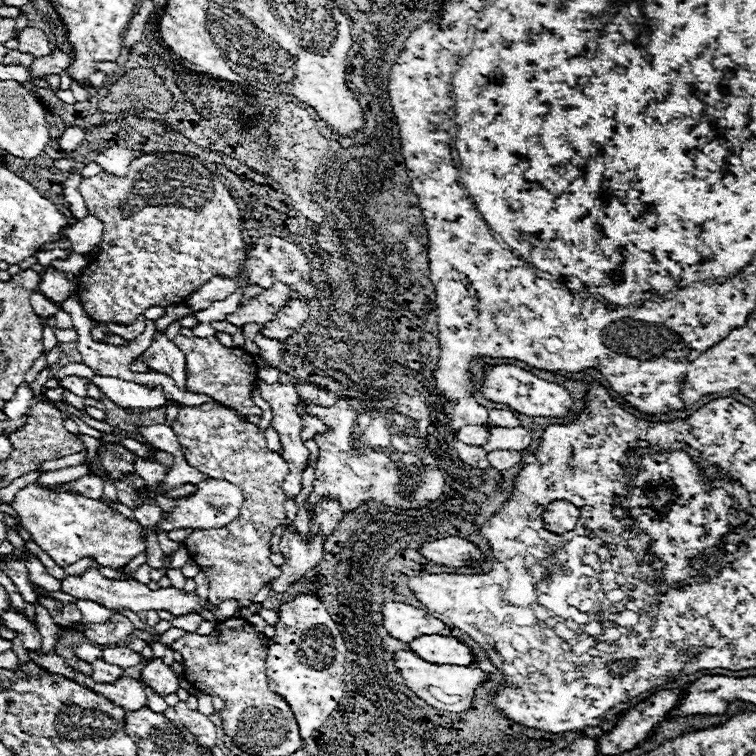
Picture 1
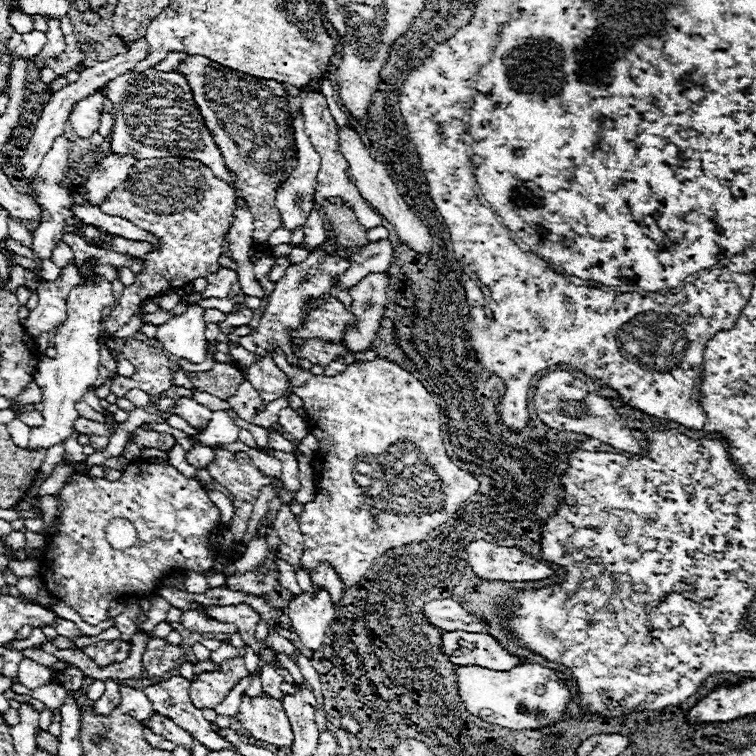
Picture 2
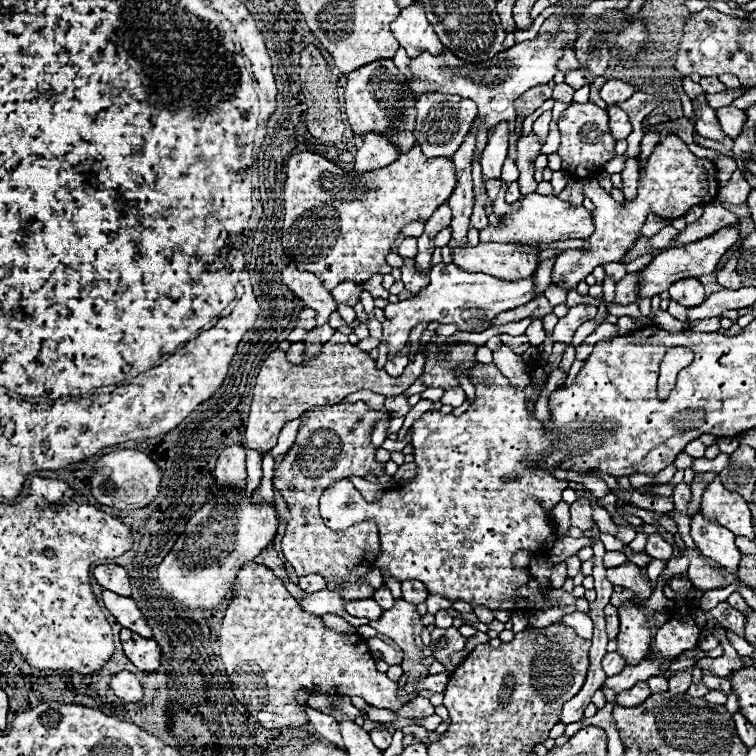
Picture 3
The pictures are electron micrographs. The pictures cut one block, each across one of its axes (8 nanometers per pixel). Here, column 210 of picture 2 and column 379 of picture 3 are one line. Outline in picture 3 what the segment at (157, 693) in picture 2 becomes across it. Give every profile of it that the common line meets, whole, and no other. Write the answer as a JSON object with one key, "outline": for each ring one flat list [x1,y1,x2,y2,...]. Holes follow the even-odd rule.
{"outline":[[376,728,376,730,372,730,372,742,380,748,380,750,386,750,388,746,390,746,390,742,392,742,392,734,388,732,388,730,382,730,382,728]]}

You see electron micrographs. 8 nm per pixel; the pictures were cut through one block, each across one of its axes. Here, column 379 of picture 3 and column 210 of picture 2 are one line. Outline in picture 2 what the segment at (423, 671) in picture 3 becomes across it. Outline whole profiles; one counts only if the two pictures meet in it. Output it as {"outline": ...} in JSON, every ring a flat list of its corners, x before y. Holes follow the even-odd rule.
{"outline":[[188,610,182,614,180,624,192,632,200,632,200,634,208,634,208,632,216,632,216,634,234,634,237,627,233,623,218,622,206,618,202,612,198,610]]}

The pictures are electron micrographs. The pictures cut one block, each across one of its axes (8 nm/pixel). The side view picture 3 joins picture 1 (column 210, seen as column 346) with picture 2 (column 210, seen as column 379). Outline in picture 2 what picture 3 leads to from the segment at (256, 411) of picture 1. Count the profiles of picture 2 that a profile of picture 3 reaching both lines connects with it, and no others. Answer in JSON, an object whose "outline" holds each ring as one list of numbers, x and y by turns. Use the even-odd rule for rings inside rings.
{"outline":[[214,362,208,372,188,372,188,378,192,380,194,388,200,388,220,400,228,400,230,396,234,396,240,384,246,380,238,364,226,362]]}

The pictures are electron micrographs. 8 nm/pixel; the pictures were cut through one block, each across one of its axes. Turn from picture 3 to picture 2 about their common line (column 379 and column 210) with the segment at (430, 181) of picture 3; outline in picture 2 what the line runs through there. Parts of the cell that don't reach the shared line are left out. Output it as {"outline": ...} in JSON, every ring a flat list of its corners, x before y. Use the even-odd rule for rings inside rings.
{"outline":[[148,158,138,160,132,168,128,180,124,180,110,198,102,204,102,212,108,216,118,216,130,220,140,230,146,230,162,240,162,244,154,244,160,252,156,258,154,252,140,256,144,260,142,272,136,273,136,281,132,286,124,286,122,298,110,312,104,334,100,336,100,368,98,368,98,382,94,388,102,386,108,378,117,374,116,364,108,352,108,338,118,328,130,322,136,314,138,306,148,300,156,298,158,294,166,294,176,288,184,288,192,284,196,278,204,278,212,272,218,272,220,264,218,258,224,254,224,236,232,224,232,208,234,208,236,192,226,182,218,180,210,168,206,168,198,160,188,158],[138,176,138,178,136,178],[200,218,200,220,198,220],[150,280,150,282,148,282],[160,290,160,292,148,292]]}

